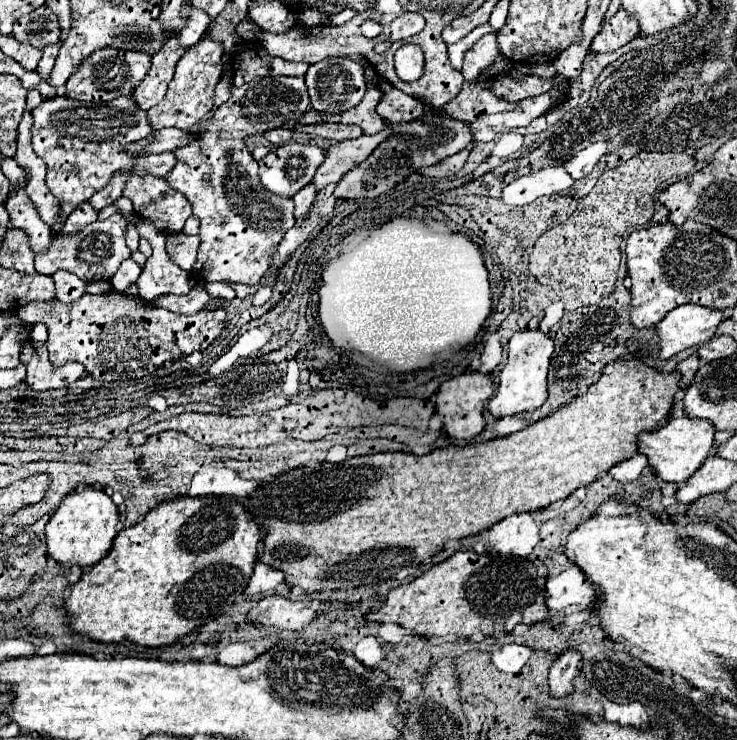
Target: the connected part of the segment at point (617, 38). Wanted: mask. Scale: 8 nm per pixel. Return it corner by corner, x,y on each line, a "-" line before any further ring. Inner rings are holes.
619,9
611,19
603,23
603,29
593,39
591,51
595,53
615,51
623,47
625,43
629,43
633,37
637,37
637,33
639,33
637,19
631,13
627,13
625,9

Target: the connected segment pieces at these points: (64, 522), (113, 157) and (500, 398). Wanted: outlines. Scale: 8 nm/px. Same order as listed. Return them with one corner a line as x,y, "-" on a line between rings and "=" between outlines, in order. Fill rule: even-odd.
85,487
79,493
71,493
61,501
59,509
51,515
45,527
47,557
55,559
65,569
71,569
73,565
83,569
93,567
111,551
113,539
117,535
117,523
119,523
117,507
105,491
=
123,95
105,105
91,105
85,101
73,101
69,97
51,97
43,99
41,105
31,109
33,115
33,149
47,165
47,187
61,201
61,215
67,217
79,203
87,201
93,193
101,191
111,179
113,171
129,167
133,163
133,155
123,151
125,145
143,139
153,133
153,127
147,123
147,113
137,109
137,103
129,95
=
539,329
517,331
509,341
509,359
499,375
499,387
489,399
489,413
497,419
507,415
521,415
539,409
547,399
547,369
553,353
553,339
549,339

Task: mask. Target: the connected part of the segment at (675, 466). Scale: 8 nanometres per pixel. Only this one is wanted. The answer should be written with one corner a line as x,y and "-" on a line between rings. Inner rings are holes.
677,417
669,419
663,427
637,435
637,451
649,459
649,467
663,479
673,483
687,481
707,459
713,445
715,427
705,419

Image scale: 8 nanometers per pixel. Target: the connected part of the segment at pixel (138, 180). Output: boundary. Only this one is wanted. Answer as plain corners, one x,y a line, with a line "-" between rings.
129,177
123,195
131,199
135,213
151,221
159,231
179,233
191,217
191,207
185,197
165,185
159,177

